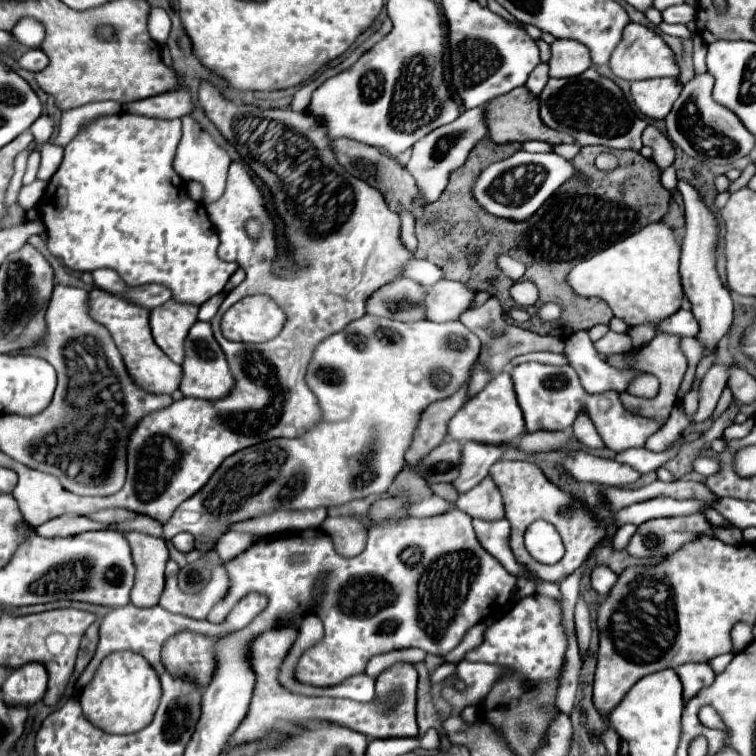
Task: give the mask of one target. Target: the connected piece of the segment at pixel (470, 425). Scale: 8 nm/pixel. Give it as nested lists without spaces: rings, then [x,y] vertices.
[[[508,372],[496,374],[480,394],[476,394],[472,400],[468,400],[450,420],[448,434],[458,442],[476,440],[476,442],[486,442],[486,444],[508,444],[514,438],[522,436],[524,418],[522,418],[522,410],[518,406],[516,394],[514,394],[514,382],[512,382],[510,374]]]

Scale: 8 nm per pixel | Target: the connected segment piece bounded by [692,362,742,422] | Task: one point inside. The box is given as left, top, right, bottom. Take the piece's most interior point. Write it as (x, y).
(713, 383)

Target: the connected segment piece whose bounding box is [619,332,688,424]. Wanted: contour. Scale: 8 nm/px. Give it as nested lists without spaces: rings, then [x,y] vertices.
[[[658,332],[658,336],[644,348],[638,352],[636,358],[634,358],[634,368],[640,368],[640,370],[648,370],[650,374],[654,374],[658,380],[660,380],[660,392],[654,400],[640,400],[635,398],[628,392],[622,392],[619,394],[622,404],[630,410],[630,412],[636,412],[636,414],[642,414],[642,416],[648,416],[648,418],[654,418],[658,424],[664,424],[670,416],[670,410],[674,408],[676,400],[678,400],[678,388],[682,384],[682,378],[686,374],[686,368],[688,368],[688,360],[684,356],[684,352],[680,350],[680,340],[682,336],[674,336],[674,334],[666,334],[666,332]]]

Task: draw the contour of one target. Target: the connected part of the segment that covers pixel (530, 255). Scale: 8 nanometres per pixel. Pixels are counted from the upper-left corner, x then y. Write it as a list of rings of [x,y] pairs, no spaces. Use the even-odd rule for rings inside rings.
[[[482,140],[466,160],[466,164],[450,174],[450,182],[444,194],[434,204],[432,218],[438,226],[432,230],[418,230],[418,248],[416,256],[440,266],[450,280],[468,284],[474,290],[486,290],[492,296],[500,298],[506,310],[512,308],[512,298],[508,288],[512,282],[504,278],[502,270],[496,264],[496,258],[508,254],[522,264],[526,264],[526,274],[522,280],[530,280],[538,286],[540,298],[528,308],[532,314],[546,302],[556,302],[562,306],[562,314],[556,322],[536,322],[530,326],[532,332],[554,334],[554,336],[572,336],[578,330],[590,330],[596,324],[608,324],[612,320],[610,306],[598,298],[578,296],[570,284],[566,284],[568,272],[582,260],[598,254],[600,250],[610,248],[618,240],[638,232],[646,224],[662,220],[668,212],[672,194],[660,184],[658,166],[634,150],[608,150],[618,156],[620,166],[628,168],[628,178],[622,182],[622,188],[612,182],[602,182],[606,176],[594,166],[594,158],[602,152],[602,146],[584,146],[578,156],[572,160],[576,166],[576,178],[568,180],[538,212],[526,222],[514,222],[498,216],[486,214],[480,204],[474,200],[470,188],[478,178],[478,170],[486,168],[490,162],[498,162],[498,144],[492,140]],[[586,178],[590,184],[586,184]],[[440,228],[450,228],[450,236],[442,236]],[[478,250],[480,260],[476,266],[468,266],[466,252]]]

